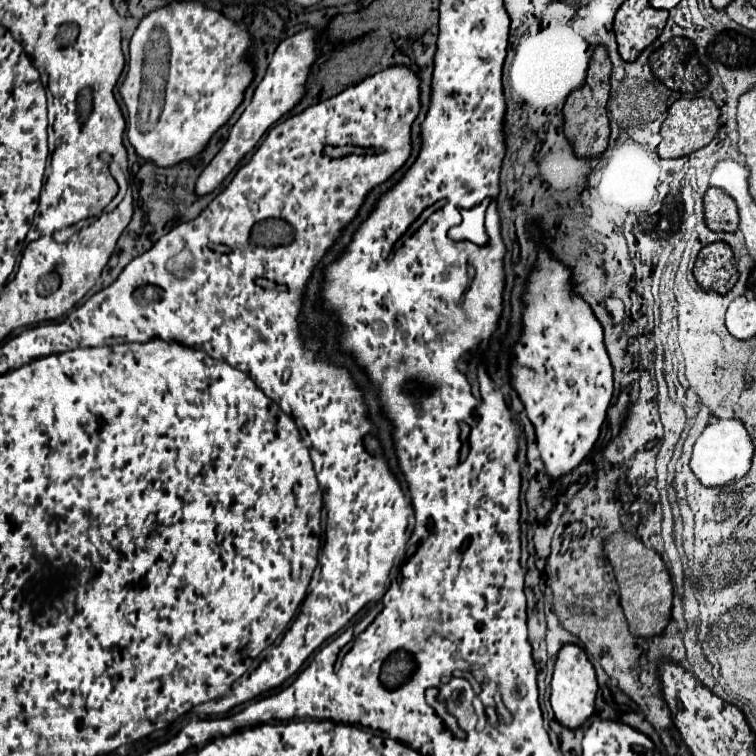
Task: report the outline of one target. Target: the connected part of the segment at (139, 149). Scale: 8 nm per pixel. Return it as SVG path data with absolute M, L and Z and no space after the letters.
M175 2L147 14L131 38L129 72L119 88L129 110L127 136L135 152L145 160L153 160L157 166L173 166L199 154L213 132L223 126L241 104L243 94L235 94L239 90L237 86L247 88L253 80L253 62L247 58L249 46L247 26L235 24L199 2Z

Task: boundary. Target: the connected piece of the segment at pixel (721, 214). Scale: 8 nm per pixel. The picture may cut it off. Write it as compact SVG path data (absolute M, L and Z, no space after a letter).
M709 188L703 198L705 222L713 232L735 232L739 224L737 204L719 188Z

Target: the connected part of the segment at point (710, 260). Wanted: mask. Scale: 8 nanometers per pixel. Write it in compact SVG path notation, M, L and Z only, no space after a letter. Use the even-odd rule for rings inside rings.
M713 242L703 246L697 256L693 274L701 288L727 294L737 280L737 268L731 246L727 242Z

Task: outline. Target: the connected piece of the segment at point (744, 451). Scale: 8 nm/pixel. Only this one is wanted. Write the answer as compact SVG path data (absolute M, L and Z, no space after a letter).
M711 418L707 428L701 432L701 436L695 442L693 456L691 456L691 470L705 486L725 486L739 478L743 478L751 468L751 458L755 454L753 438L749 438L749 432L745 430L741 420L721 420Z

